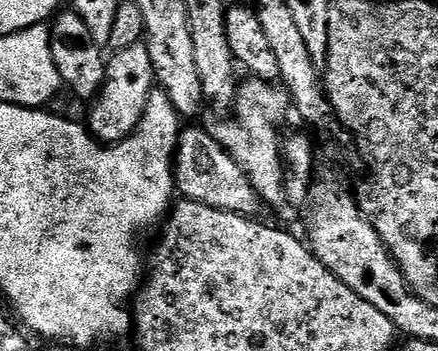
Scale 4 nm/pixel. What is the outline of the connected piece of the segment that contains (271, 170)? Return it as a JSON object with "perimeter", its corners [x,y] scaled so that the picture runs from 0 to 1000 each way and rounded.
{"perimeter":[[[587,228],[555,231],[543,251],[543,285],[539,293],[539,328],[543,339],[537,348],[516,348],[525,342],[507,342],[498,362],[486,362],[484,379],[489,396],[516,425],[530,444],[530,456],[539,456],[539,467],[548,467],[548,479],[571,507],[575,536],[584,536],[584,547],[598,561],[600,578],[610,590],[646,584],[648,533],[653,527],[653,490],[644,456],[644,407],[646,396],[635,393],[632,348],[642,342],[644,322],[653,311],[664,311],[664,274],[642,242],[621,234],[591,234]]]}

